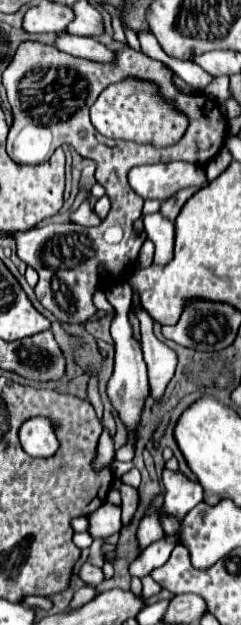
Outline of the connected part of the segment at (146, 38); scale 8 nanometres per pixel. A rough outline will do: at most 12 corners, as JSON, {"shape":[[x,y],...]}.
{"shape":[[139,31],[141,51],[151,59],[165,61],[163,49],[153,41],[151,31]]}

